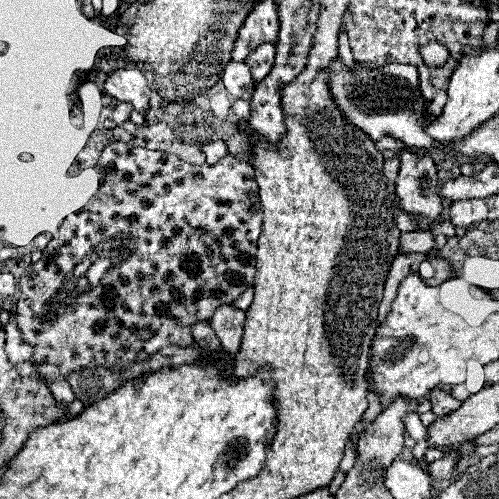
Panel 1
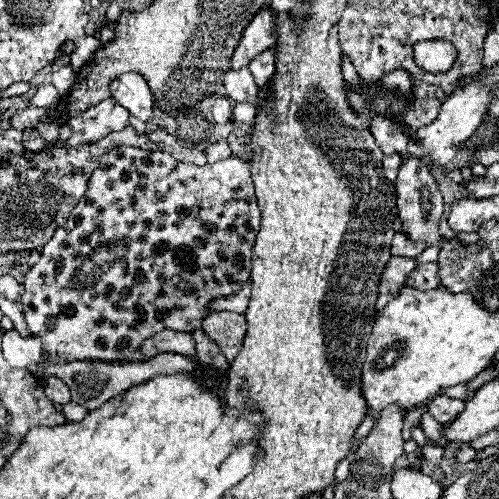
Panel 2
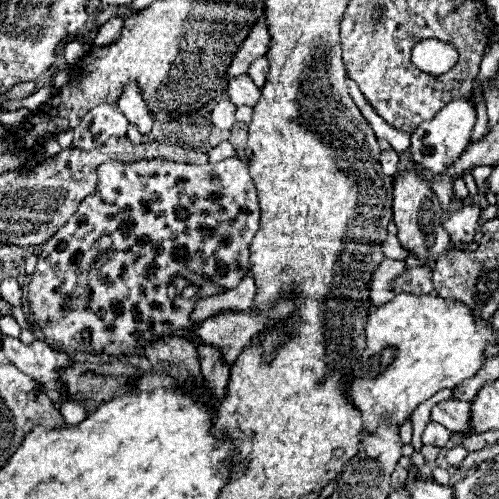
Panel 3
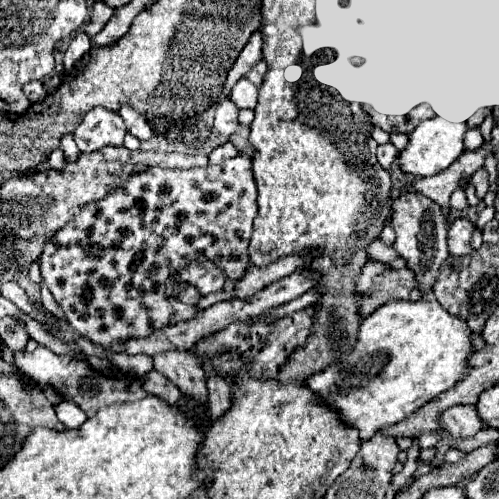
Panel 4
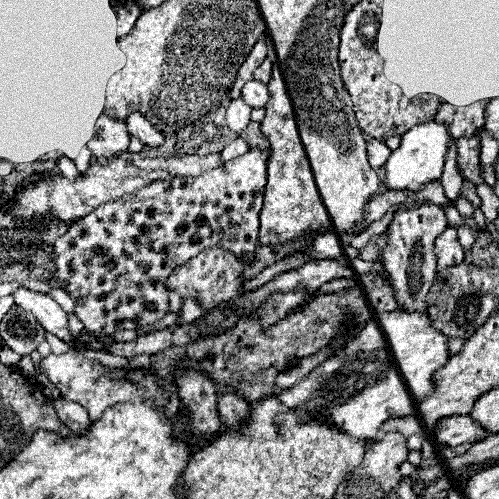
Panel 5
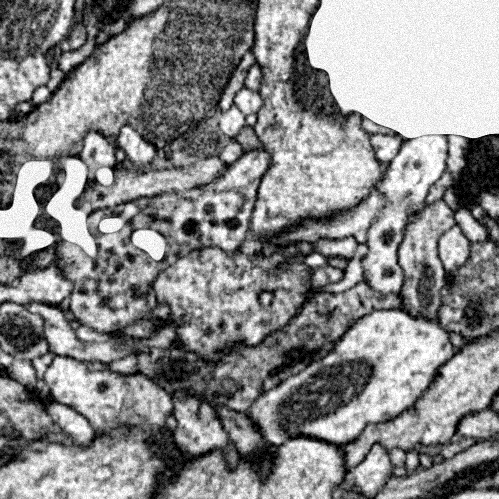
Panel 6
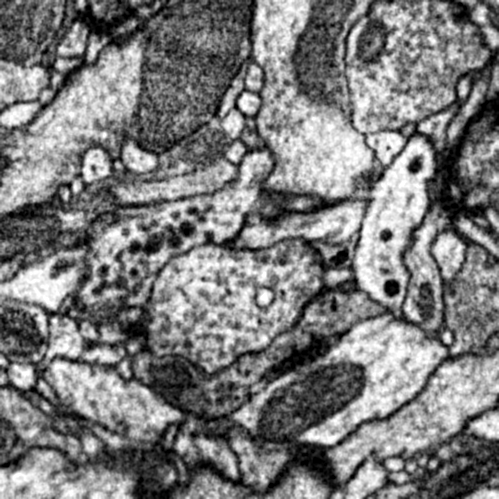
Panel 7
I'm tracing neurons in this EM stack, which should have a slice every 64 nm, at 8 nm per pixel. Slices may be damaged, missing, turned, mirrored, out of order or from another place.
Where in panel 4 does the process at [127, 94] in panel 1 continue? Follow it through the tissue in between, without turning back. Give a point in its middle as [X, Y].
[134, 123]

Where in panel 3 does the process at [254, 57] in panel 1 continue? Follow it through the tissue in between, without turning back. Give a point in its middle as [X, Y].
[259, 71]

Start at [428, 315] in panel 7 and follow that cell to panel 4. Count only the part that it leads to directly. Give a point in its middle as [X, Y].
[421, 228]

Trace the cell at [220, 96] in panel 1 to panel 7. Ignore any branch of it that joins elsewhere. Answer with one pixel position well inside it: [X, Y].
[235, 123]

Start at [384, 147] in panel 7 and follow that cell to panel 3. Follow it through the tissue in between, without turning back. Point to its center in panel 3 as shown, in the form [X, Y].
[389, 159]

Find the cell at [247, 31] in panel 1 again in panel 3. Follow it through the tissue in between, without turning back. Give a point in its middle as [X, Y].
[257, 43]

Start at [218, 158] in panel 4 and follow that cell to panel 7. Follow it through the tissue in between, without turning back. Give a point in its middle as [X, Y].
[235, 154]

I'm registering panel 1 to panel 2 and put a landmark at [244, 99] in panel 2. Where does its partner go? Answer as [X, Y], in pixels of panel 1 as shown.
[244, 99]

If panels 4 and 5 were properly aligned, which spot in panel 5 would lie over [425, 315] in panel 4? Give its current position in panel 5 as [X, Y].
[413, 321]

